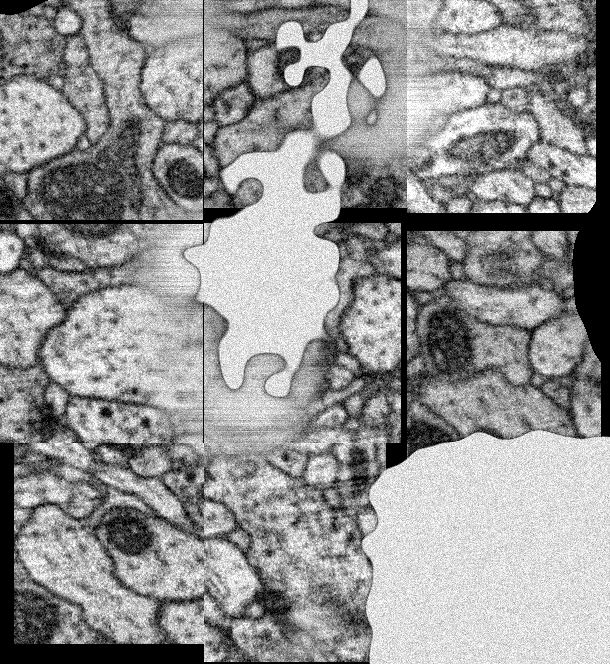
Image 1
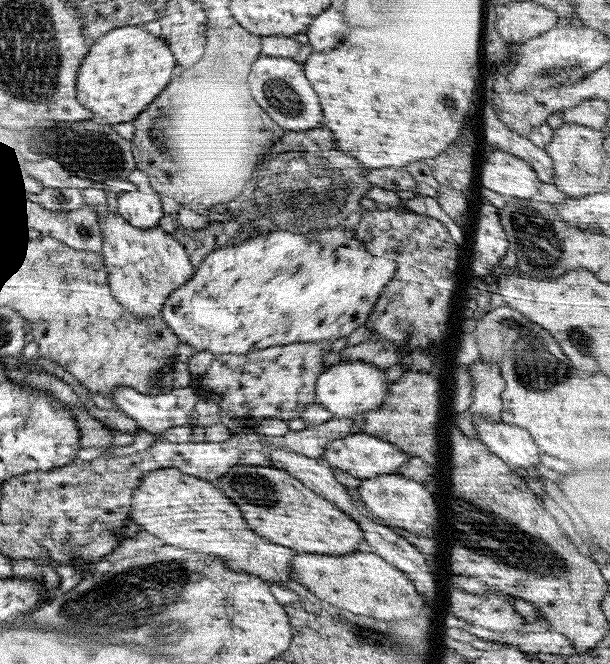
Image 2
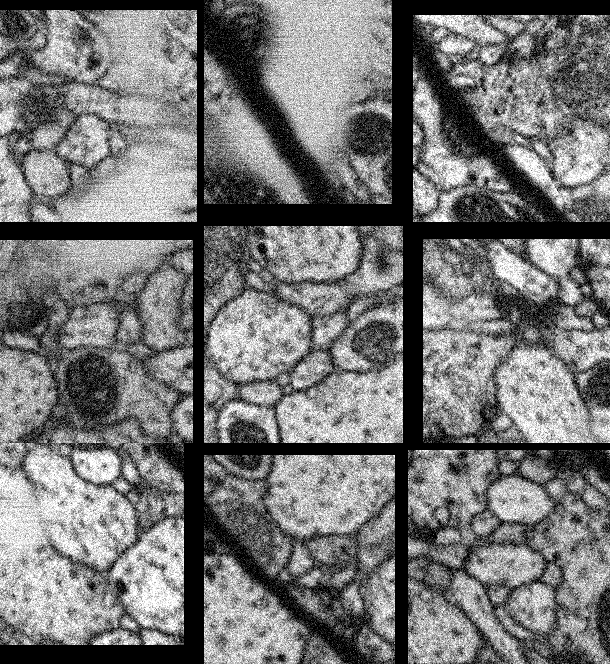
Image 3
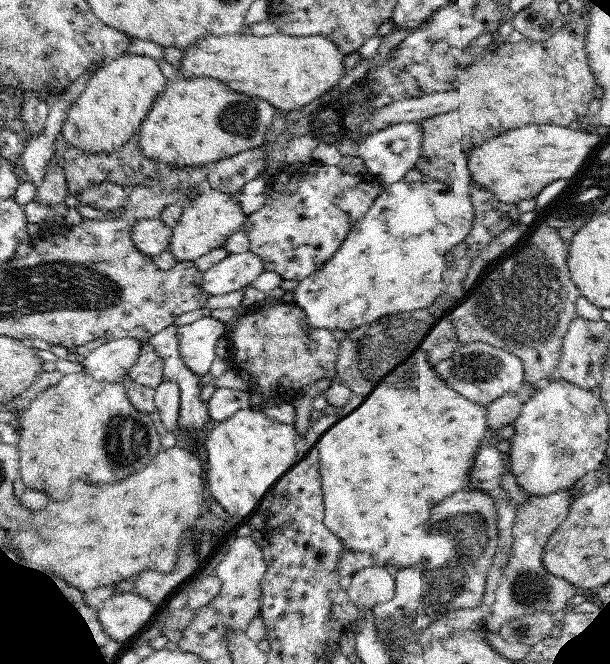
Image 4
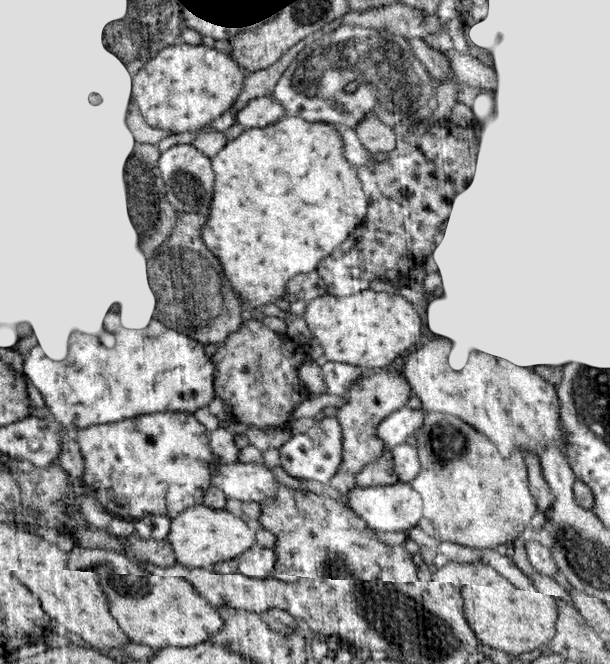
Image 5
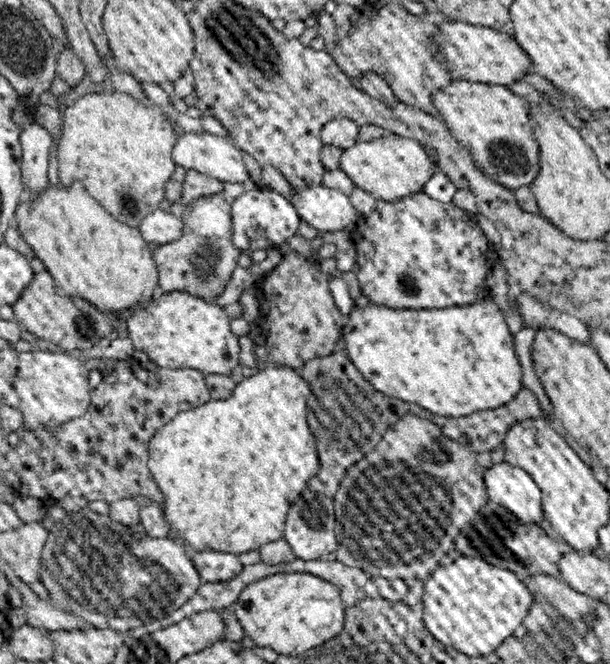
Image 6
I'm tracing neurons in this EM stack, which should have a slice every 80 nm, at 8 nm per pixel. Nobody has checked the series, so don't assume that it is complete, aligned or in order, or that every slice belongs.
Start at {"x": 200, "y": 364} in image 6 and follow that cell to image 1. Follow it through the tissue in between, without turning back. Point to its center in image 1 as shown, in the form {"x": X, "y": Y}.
{"x": 382, "y": 329}

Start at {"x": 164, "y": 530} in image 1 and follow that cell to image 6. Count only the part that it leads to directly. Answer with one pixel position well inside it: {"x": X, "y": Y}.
{"x": 492, "y": 122}

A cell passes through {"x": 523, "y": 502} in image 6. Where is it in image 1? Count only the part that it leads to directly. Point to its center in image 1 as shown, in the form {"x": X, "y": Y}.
{"x": 1, "y": 252}

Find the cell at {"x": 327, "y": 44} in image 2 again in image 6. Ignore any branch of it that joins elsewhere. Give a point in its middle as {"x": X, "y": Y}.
{"x": 213, "y": 566}

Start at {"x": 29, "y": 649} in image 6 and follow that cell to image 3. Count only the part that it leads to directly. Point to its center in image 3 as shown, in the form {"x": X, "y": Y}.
{"x": 74, "y": 48}

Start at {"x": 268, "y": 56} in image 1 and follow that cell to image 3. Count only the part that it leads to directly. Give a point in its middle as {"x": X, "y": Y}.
{"x": 372, "y": 341}

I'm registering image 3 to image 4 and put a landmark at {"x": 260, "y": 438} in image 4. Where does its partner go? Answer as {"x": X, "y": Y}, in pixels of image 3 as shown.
{"x": 384, "y": 603}

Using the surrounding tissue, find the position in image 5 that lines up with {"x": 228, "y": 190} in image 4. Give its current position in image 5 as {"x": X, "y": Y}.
{"x": 169, "y": 542}

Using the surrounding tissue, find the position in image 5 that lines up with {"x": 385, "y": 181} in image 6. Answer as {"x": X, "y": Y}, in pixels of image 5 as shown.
{"x": 205, "y": 526}

